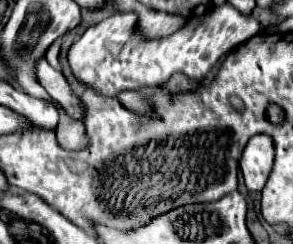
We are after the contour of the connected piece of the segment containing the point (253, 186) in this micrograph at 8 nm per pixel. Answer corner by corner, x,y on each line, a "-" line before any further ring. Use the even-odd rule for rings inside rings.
252,136
242,152
240,168
248,192
260,192
272,172
274,162
274,142
270,136

